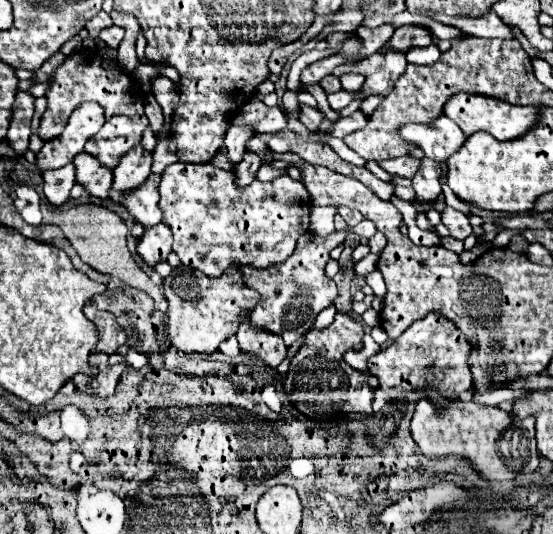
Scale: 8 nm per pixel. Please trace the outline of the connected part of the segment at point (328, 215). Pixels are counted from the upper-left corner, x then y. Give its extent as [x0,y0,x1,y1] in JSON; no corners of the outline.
[310,206,336,236]

